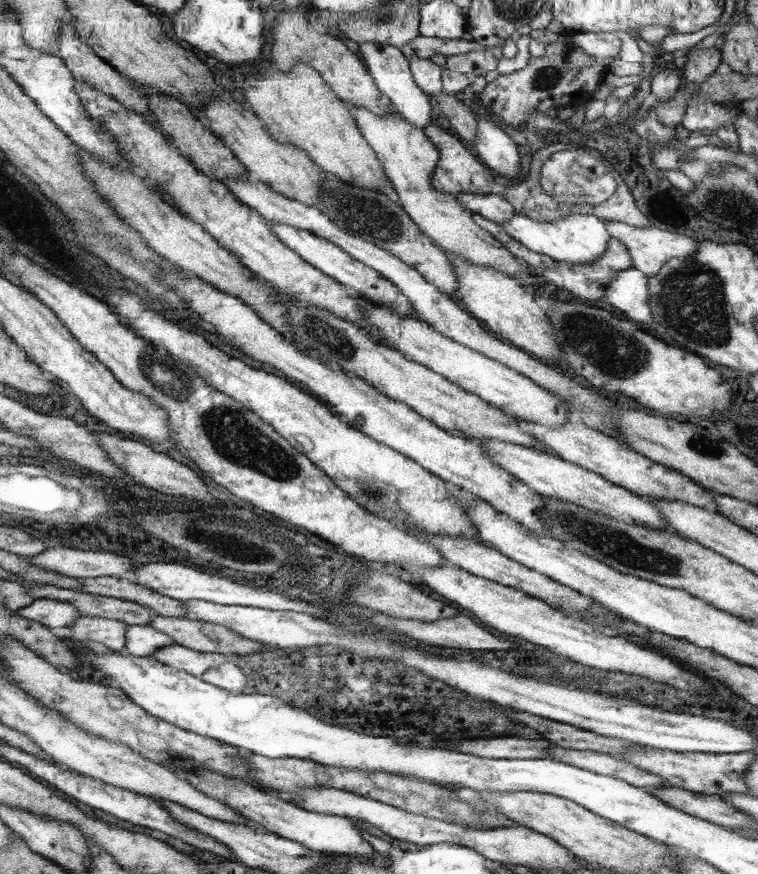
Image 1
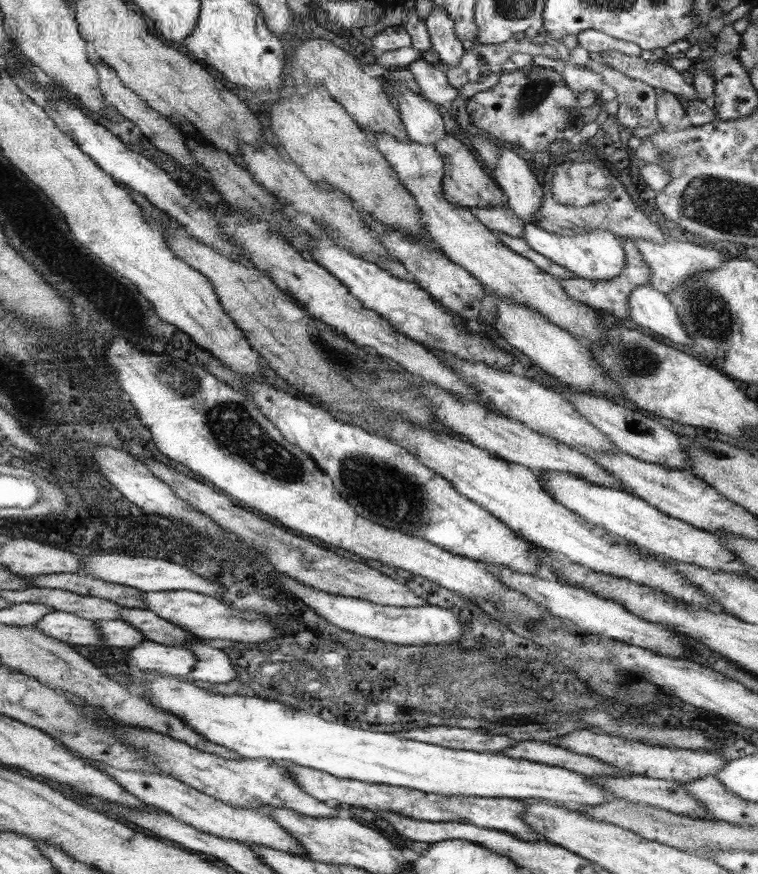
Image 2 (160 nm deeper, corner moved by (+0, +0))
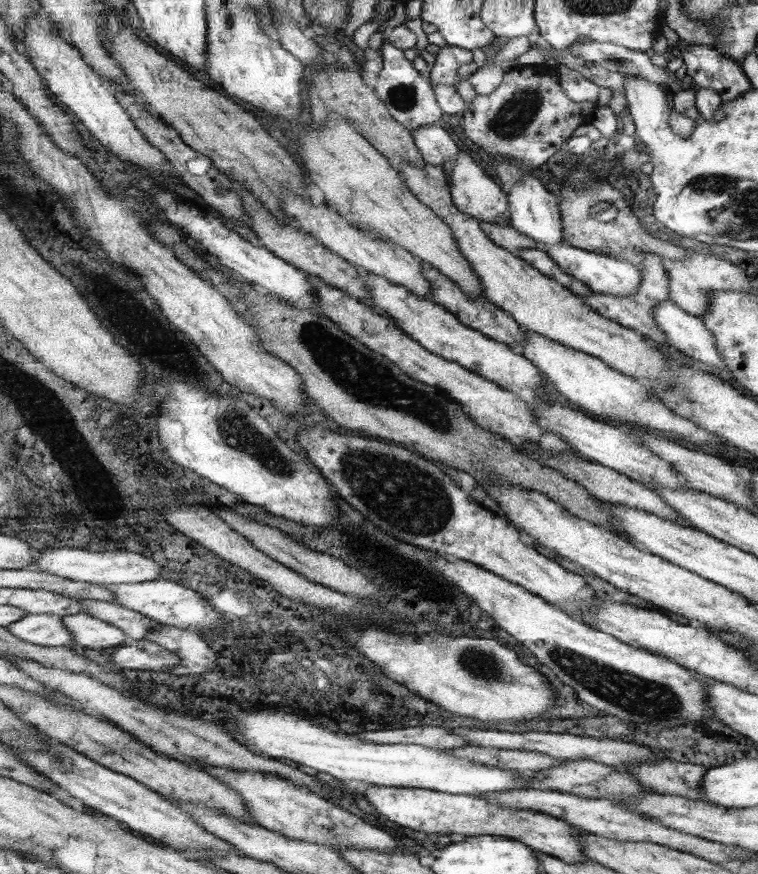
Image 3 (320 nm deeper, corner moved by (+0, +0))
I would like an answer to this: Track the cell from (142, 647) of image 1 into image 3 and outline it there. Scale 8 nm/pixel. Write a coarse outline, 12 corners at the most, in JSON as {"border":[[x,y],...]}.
{"border":[[85,612],[65,617],[74,644],[102,649],[129,643],[112,624]]}

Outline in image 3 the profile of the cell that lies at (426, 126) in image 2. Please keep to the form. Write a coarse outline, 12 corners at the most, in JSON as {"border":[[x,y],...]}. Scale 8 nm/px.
{"border":[[440,123],[412,136],[428,164],[443,166],[459,153]]}

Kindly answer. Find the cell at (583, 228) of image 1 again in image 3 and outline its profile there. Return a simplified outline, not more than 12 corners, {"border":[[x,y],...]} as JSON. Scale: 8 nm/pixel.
{"border":[[564,242],[547,255],[593,292],[630,296],[643,273],[628,260]]}

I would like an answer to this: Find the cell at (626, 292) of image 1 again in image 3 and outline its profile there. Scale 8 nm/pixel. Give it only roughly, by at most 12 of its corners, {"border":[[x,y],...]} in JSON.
{"border":[[670,300],[653,309],[678,352],[726,368],[713,332]]}

